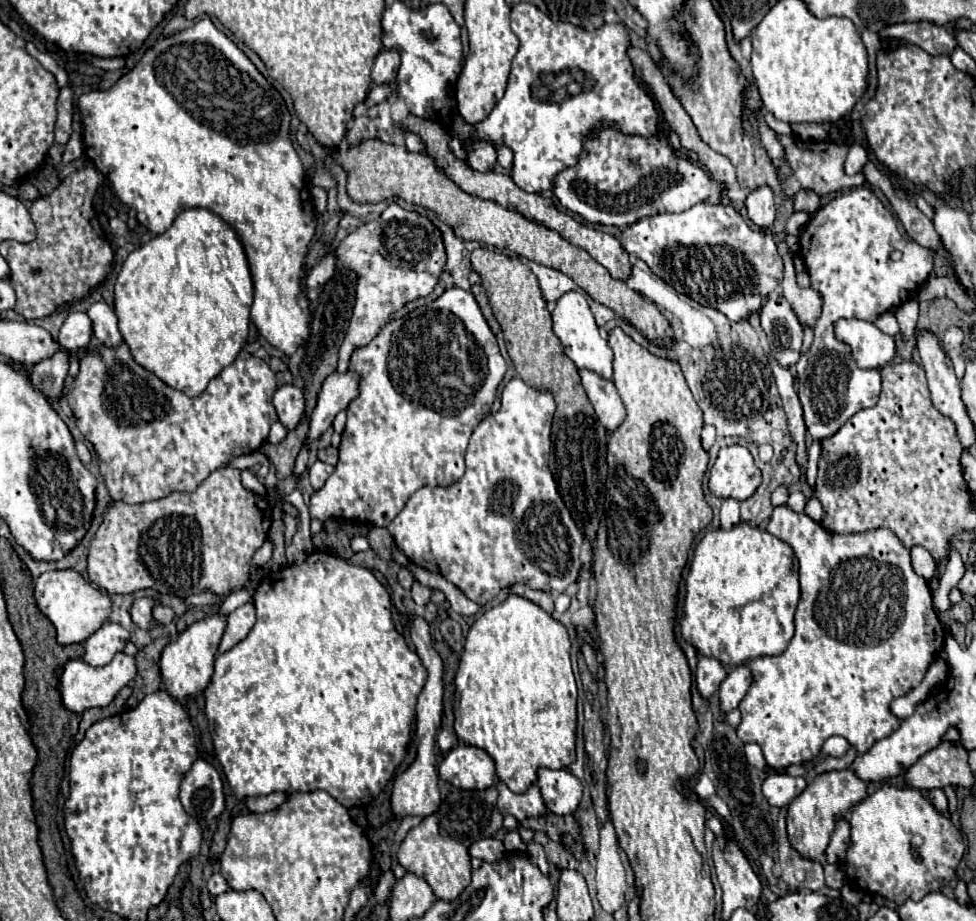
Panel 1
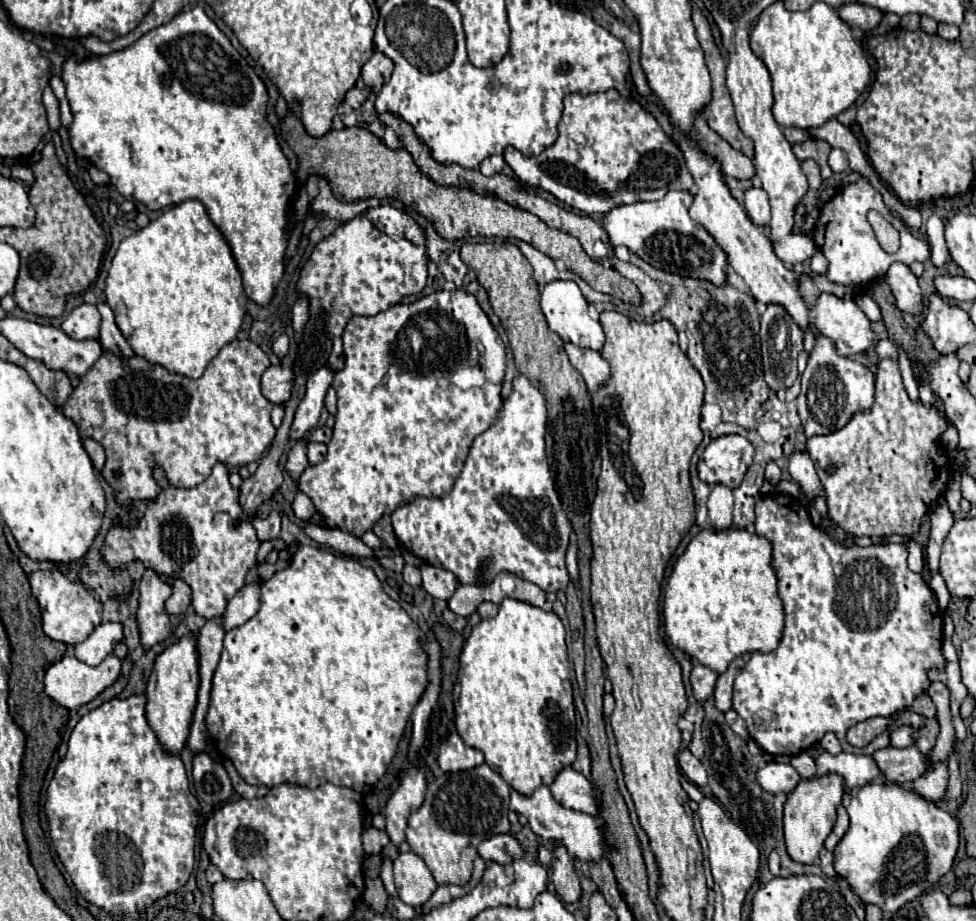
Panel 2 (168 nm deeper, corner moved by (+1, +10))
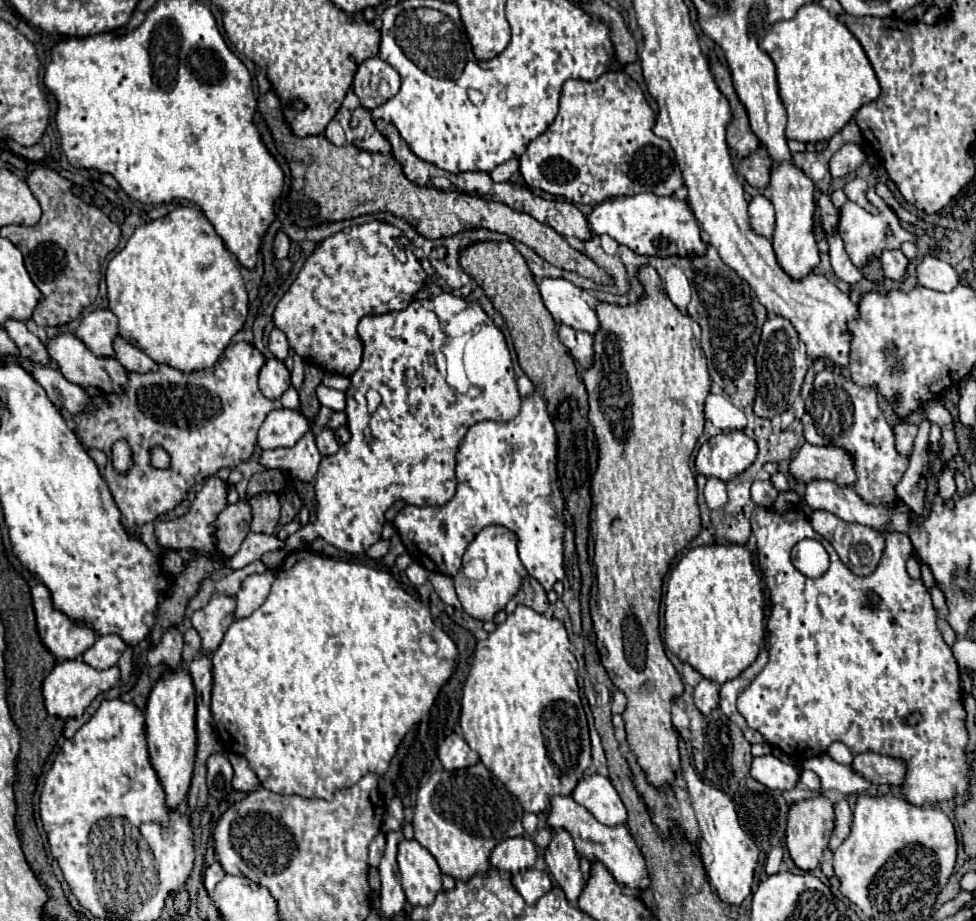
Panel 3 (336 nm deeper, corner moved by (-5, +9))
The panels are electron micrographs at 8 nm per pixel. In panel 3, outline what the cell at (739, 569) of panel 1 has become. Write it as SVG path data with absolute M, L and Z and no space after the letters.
M708 544L696 546L680 558L668 578L664 596L664 622L666 622L666 646L682 662L692 664L704 678L718 684L736 678L746 666L750 666L764 642L764 582L754 568L754 554L742 544Z

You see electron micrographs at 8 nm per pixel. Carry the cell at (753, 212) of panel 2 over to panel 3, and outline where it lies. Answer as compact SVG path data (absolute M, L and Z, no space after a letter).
M758 194L748 204L748 212L750 212L752 230L760 236L770 238L774 232L774 206L772 206L772 202L768 198L764 198L762 194Z

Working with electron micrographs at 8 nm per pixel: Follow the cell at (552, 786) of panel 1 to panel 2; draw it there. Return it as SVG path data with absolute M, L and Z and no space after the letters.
M566 767L558 773L556 781L550 785L550 791L554 799L568 809L588 815L598 815L600 811L600 791L592 781L572 767Z

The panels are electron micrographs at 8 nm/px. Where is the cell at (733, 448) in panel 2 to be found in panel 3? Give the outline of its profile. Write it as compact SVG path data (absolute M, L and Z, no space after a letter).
M744 432L718 434L710 438L696 456L696 470L724 482L742 474L758 456L758 446Z

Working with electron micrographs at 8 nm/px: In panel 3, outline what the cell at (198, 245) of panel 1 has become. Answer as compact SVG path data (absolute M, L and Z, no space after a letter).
M180 206L176 210L172 210L170 214L166 214L164 218L152 220L140 228L134 230L134 234L130 236L130 240L126 242L126 246L110 260L108 270L106 270L106 286L108 286L108 302L110 302L110 310L118 316L118 332L120 336L130 342L136 344L140 350L144 350L156 364L168 364L176 370L182 372L192 372L192 370L208 370L212 368L218 358L222 356L224 348L230 344L230 340L234 338L236 332L242 330L246 316L248 316L248 294L244 288L244 280L240 274L240 266L236 262L236 258L232 256L232 252L224 246L222 238L216 234L214 226L210 224L210 220L196 208L192 206Z

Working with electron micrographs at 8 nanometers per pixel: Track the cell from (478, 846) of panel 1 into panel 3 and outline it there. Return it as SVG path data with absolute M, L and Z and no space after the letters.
M518 836L518 838L508 838L500 842L490 856L490 864L498 868L500 872L518 872L526 868L534 868L536 864L536 846L530 838Z

